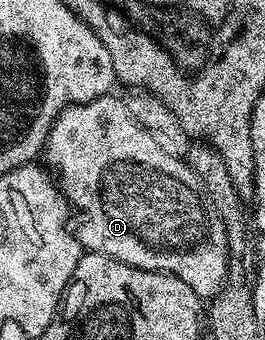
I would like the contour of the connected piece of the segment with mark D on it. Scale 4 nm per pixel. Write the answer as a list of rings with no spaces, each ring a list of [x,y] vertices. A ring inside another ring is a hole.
[[[115,97],[65,107],[47,137],[46,165],[55,166],[53,174],[63,197],[74,209],[75,206],[79,209],[79,215],[73,218],[73,233],[84,251],[104,254],[155,276],[170,276],[182,285],[184,282],[197,297],[210,300],[227,280],[225,224],[186,161],[180,155],[178,158],[170,154],[156,135],[141,128],[141,124],[129,116],[126,101]]]

